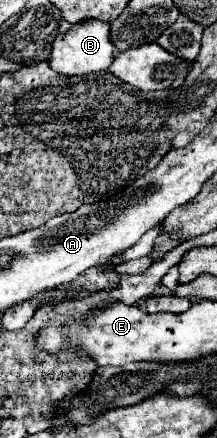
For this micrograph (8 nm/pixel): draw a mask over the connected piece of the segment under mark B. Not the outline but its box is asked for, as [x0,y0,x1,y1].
[49,19,115,75]

